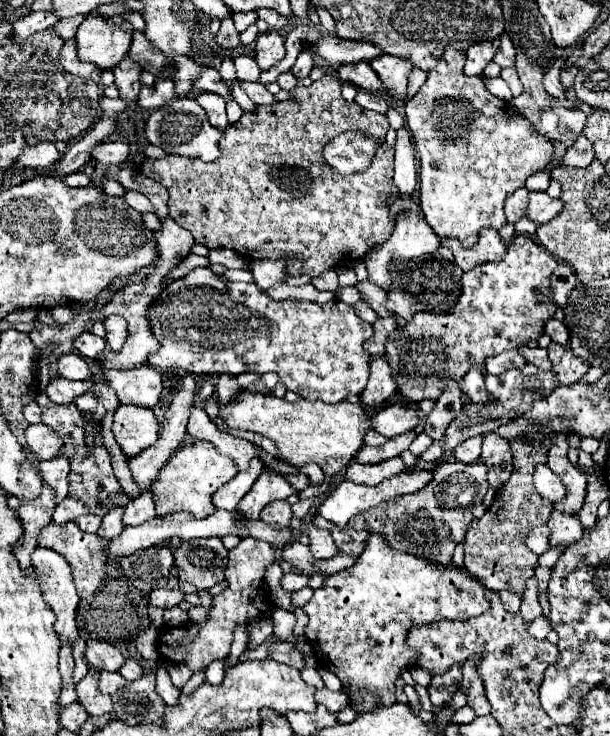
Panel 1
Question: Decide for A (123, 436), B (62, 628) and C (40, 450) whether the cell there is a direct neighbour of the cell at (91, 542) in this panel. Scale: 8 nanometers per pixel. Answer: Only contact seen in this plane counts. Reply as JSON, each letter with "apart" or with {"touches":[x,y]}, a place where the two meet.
{"A":"apart","B":{"touches":[68,563]},"C":"apart"}

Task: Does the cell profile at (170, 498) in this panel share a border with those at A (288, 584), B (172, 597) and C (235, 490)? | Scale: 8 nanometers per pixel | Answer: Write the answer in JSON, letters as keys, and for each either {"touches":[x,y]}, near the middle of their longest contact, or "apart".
{"A":"apart","B":"apart","C":{"touches":[218,488]}}

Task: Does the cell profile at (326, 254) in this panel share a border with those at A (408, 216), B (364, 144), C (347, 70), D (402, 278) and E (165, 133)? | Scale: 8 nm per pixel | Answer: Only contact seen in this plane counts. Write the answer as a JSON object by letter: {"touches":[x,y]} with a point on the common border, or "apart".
{"A":{"touches":[384,242]},"B":{"touches":[341,133]},"C":{"touches":[337,77]},"D":"apart","E":{"touches":[200,158]}}

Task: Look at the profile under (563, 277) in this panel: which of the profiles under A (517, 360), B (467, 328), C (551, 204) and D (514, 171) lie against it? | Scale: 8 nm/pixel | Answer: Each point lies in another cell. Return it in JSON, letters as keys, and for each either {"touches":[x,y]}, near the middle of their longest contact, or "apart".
{"A":"apart","B":{"touches":[550,287]},"C":"apart","D":"apart"}

